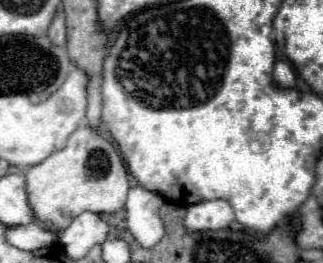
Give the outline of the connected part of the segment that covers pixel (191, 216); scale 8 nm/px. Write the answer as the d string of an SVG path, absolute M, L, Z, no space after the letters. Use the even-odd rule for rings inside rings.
M208 200L188 206L184 226L192 232L222 230L234 222L234 210L226 200Z

